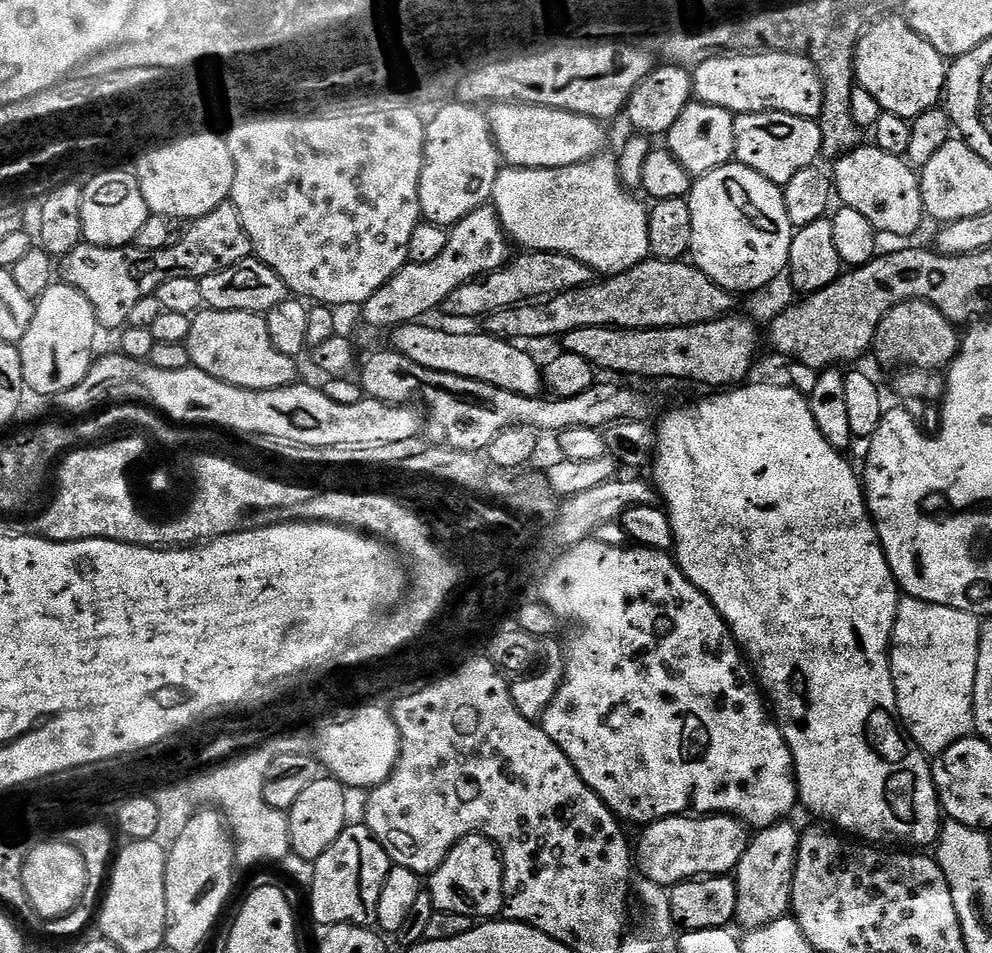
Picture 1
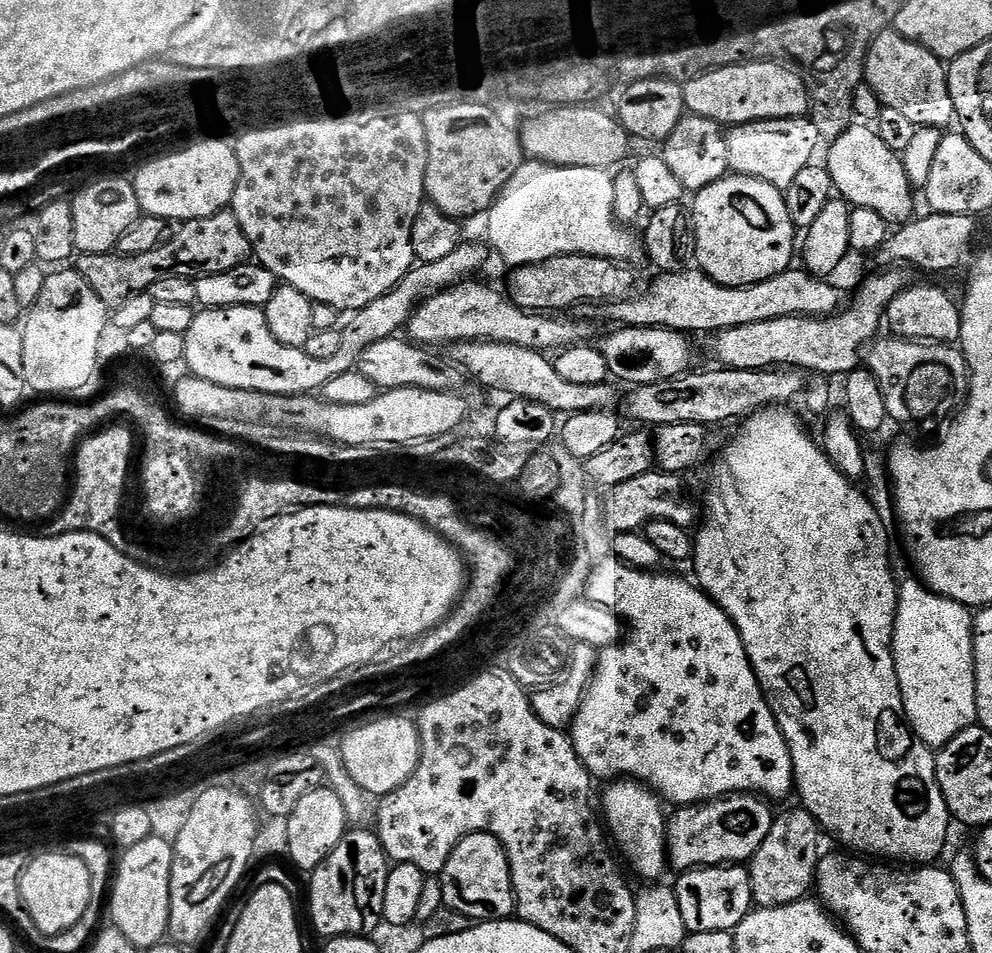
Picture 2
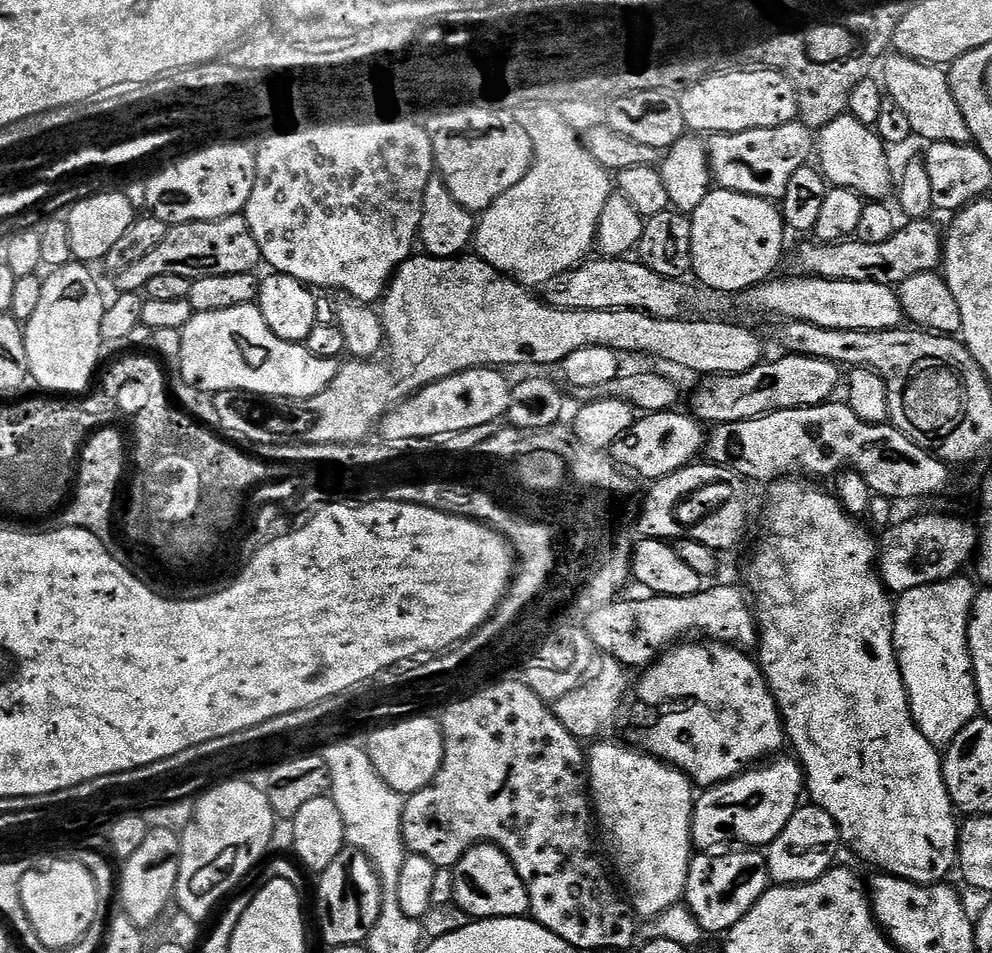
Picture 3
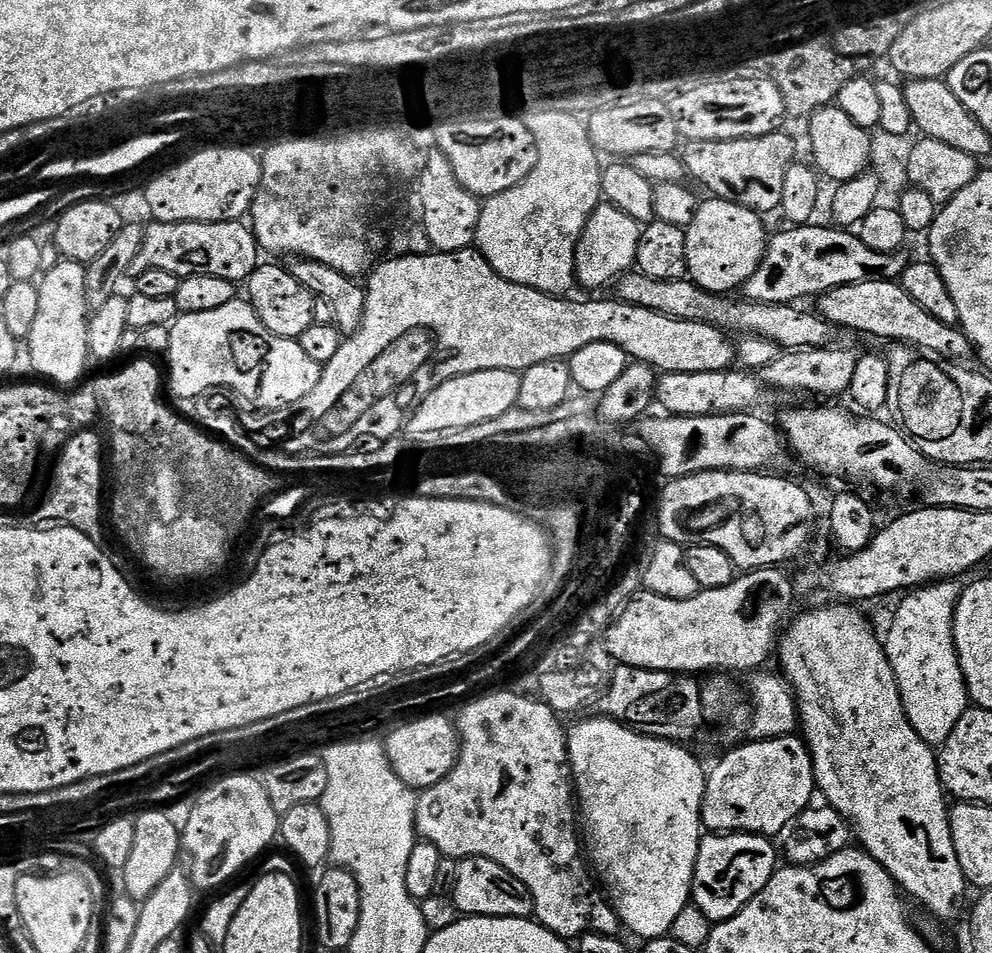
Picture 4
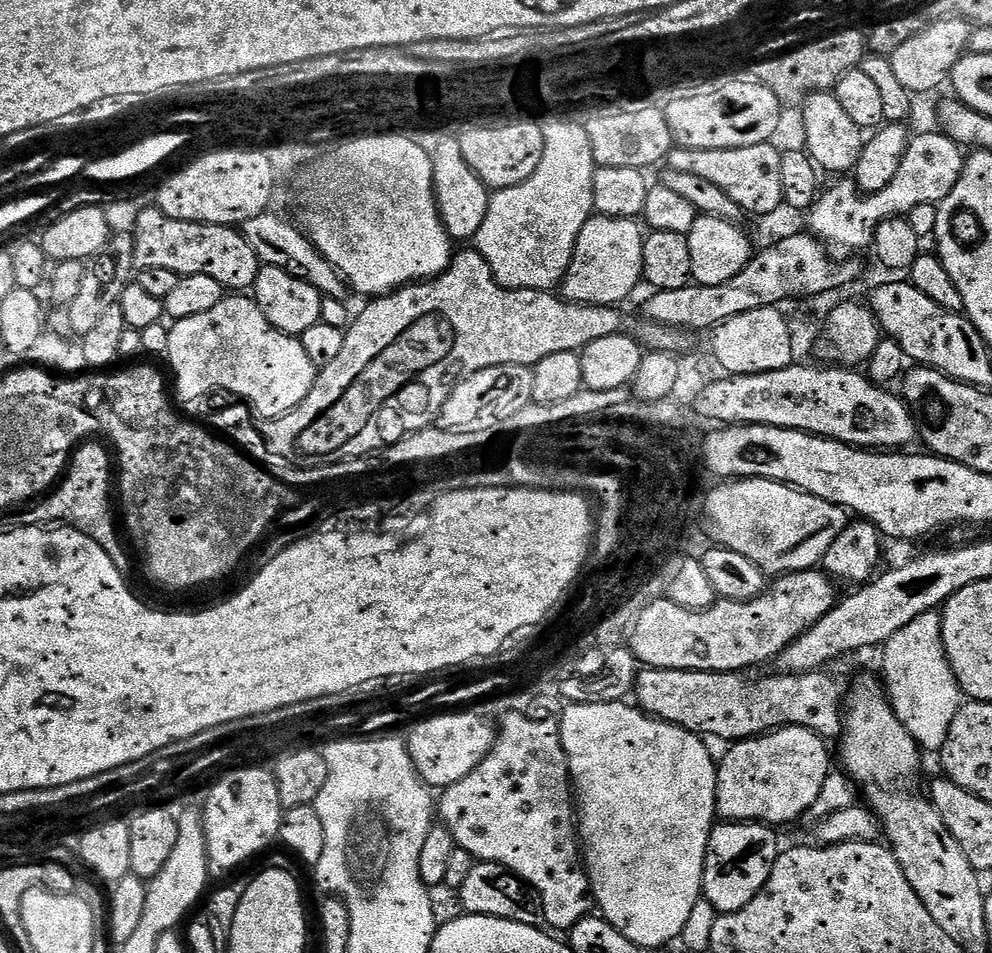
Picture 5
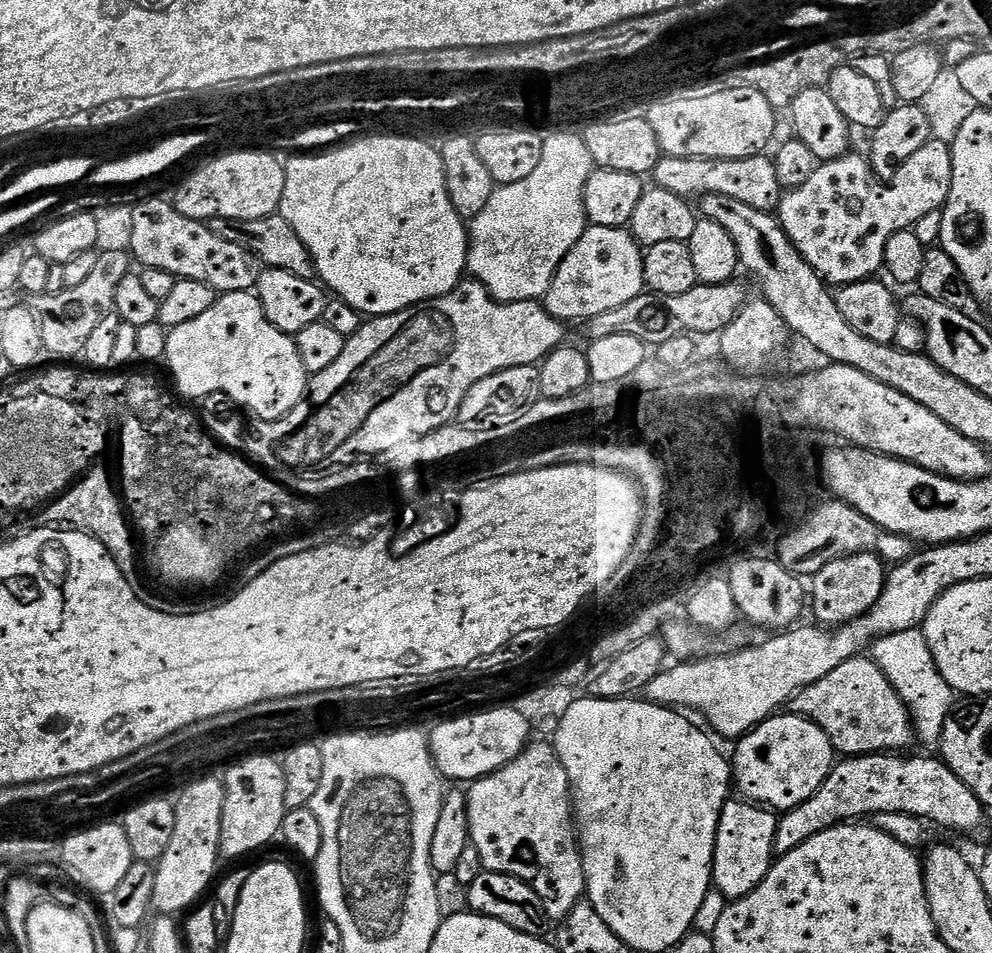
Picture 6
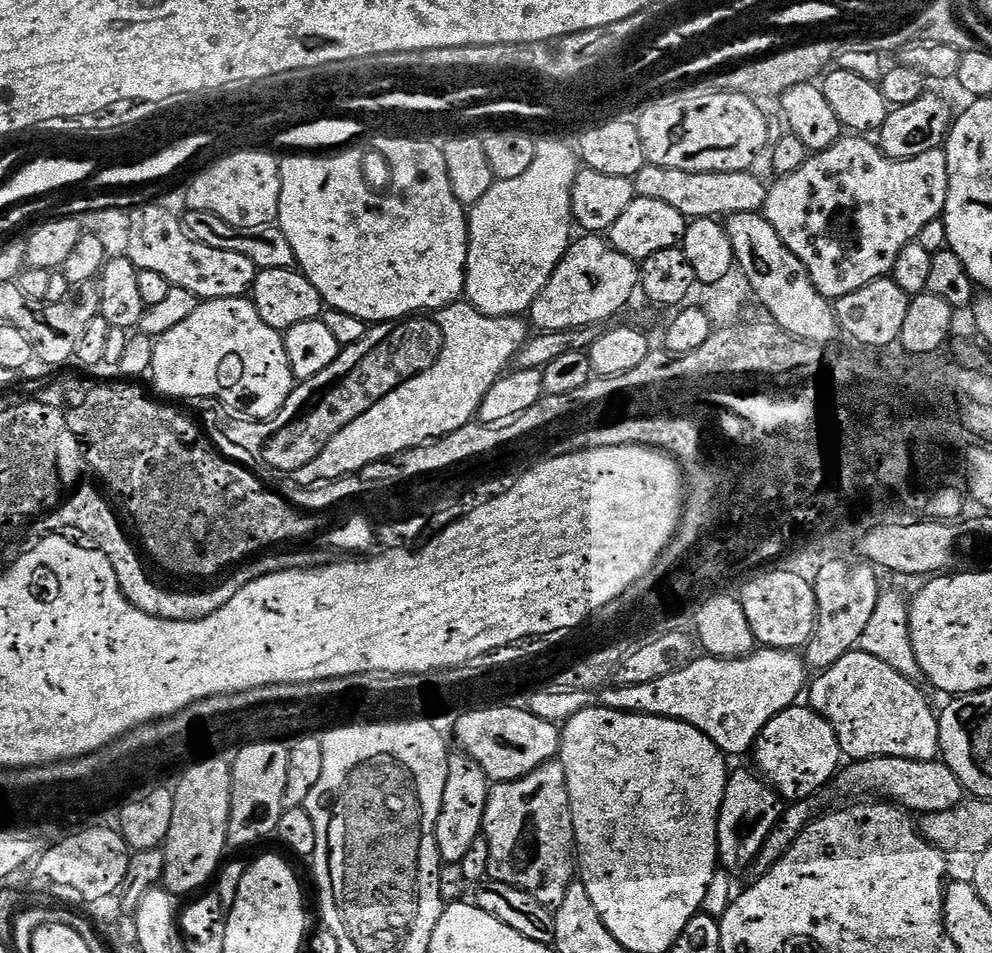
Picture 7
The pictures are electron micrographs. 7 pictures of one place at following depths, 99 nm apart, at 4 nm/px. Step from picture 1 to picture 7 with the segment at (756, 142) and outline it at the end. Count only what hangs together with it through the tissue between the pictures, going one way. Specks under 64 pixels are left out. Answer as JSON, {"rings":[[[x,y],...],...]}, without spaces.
{"rings":[[[645,164],[644,168],[638,170],[634,177],[634,183],[636,185],[636,194],[642,198],[658,198],[659,200],[665,200],[675,206],[676,209],[682,213],[683,216],[687,216],[689,221],[694,220],[710,220],[713,218],[727,218],[734,214],[746,214],[747,212],[760,212],[764,207],[766,198],[768,197],[769,185],[763,184],[758,177],[755,176],[755,171],[749,170],[747,172],[687,172],[686,170],[674,170],[673,168],[667,168],[666,166],[654,166],[653,164]]]}

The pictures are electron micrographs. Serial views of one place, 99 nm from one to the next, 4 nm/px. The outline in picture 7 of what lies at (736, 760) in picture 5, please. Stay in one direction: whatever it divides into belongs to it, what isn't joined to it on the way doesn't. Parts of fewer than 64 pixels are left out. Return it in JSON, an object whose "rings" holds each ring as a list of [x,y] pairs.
{"rings":[[[800,707],[787,708],[770,718],[754,745],[755,767],[759,775],[788,802],[815,797],[819,788],[827,784],[829,787],[842,764],[840,743],[830,722],[826,722],[826,718],[818,715],[812,707]]]}

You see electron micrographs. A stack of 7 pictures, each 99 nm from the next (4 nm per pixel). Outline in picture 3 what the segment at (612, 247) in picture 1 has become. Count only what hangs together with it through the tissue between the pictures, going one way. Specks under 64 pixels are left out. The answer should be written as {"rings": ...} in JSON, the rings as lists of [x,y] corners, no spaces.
{"rings":[[[550,104],[519,109],[519,119],[527,122],[529,136],[533,140],[535,160],[532,168],[516,186],[506,190],[483,211],[474,237],[475,255],[505,276],[512,277],[517,284],[532,290],[536,290],[539,284],[548,286],[559,280],[593,251],[598,218],[602,218],[602,206],[606,206],[606,198],[614,191],[614,180],[608,169],[592,157],[581,137],[580,140],[576,137],[571,122],[560,112],[563,111],[559,107]]]}

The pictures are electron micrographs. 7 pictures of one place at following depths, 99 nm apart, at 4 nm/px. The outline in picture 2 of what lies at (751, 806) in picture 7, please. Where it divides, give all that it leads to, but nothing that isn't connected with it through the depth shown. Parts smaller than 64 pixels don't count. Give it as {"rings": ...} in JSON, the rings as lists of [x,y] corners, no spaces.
{"rings":[[[720,864],[717,868],[691,868],[688,872],[679,873],[680,881],[674,884],[676,897],[678,898],[678,907],[682,910],[682,918],[686,922],[689,933],[694,932],[732,932],[742,922],[742,918],[746,918],[746,914],[752,911],[754,905],[752,902],[752,887],[750,886],[750,874],[747,867],[739,864]]]}

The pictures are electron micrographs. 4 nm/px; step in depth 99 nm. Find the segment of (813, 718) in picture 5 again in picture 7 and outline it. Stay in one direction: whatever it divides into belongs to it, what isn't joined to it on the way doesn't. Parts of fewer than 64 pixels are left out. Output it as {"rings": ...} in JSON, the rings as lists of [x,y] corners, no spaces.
{"rings":[[[859,650],[847,652],[834,666],[823,669],[811,681],[806,692],[807,703],[818,715],[826,718],[840,743],[840,751],[849,761],[869,760],[875,756],[935,760],[940,756],[940,722],[937,709],[924,697],[916,680],[907,680],[894,666]]]}

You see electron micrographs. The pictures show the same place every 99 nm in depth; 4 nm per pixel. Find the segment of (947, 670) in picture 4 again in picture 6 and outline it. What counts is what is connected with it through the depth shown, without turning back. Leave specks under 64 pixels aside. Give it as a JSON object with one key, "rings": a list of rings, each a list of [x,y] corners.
{"rings":[[[911,628],[879,637],[871,645],[870,658],[879,666],[882,674],[886,674],[890,686],[894,686],[898,698],[902,698],[908,708],[915,739],[919,743],[921,740],[924,744],[939,745],[946,718],[954,707],[954,693],[934,662],[923,631],[920,628]]]}

